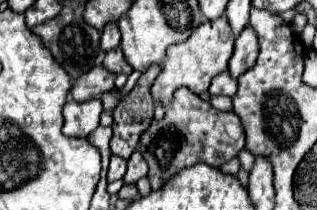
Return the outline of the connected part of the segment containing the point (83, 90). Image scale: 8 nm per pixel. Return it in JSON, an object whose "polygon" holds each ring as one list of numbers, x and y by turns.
{"polygon":[[93,67,89,73,83,73,73,89,71,89,71,97,75,101,89,101,95,99,101,93,107,93,115,87,115,73,109,73,105,67]]}

